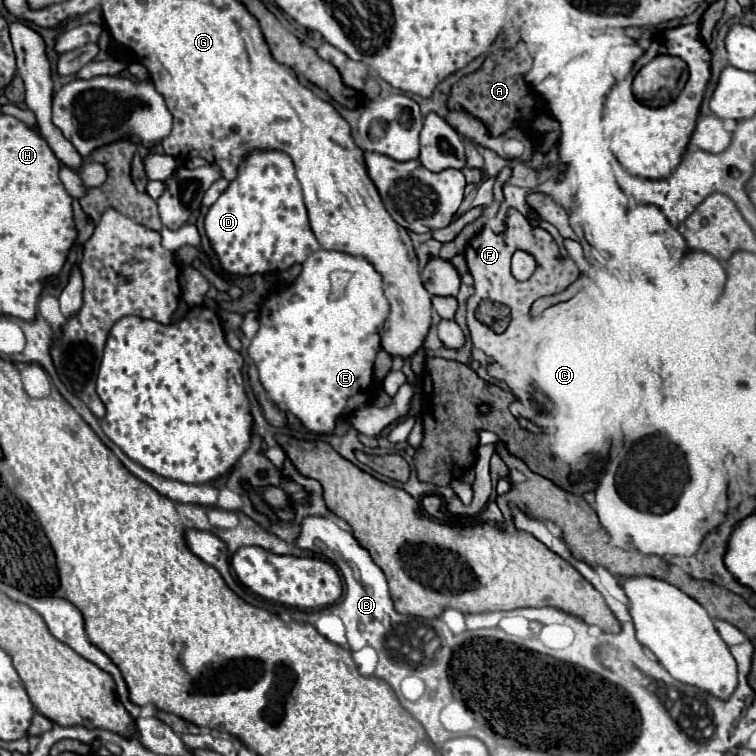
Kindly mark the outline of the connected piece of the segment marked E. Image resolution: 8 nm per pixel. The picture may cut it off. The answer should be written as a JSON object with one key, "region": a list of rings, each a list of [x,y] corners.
{"region":[[[316,251],[312,253],[304,265],[302,265],[302,273],[300,277],[288,285],[288,289],[282,289],[278,293],[272,293],[264,305],[261,305],[259,309],[259,323],[260,329],[258,333],[254,335],[250,347],[248,347],[247,353],[250,355],[250,359],[258,367],[258,373],[260,373],[260,383],[262,387],[266,389],[266,393],[270,395],[272,401],[278,403],[280,409],[284,411],[290,411],[292,415],[296,415],[304,427],[312,433],[330,433],[334,429],[334,423],[336,419],[342,415],[342,413],[350,413],[354,409],[360,409],[364,407],[366,403],[372,401],[374,393],[372,393],[372,363],[374,363],[374,357],[380,349],[380,335],[378,335],[378,329],[382,327],[384,319],[388,317],[388,301],[382,293],[382,279],[380,275],[374,271],[374,267],[364,259],[364,257],[354,257],[354,255],[346,255],[346,253],[338,253],[338,251]]]}

